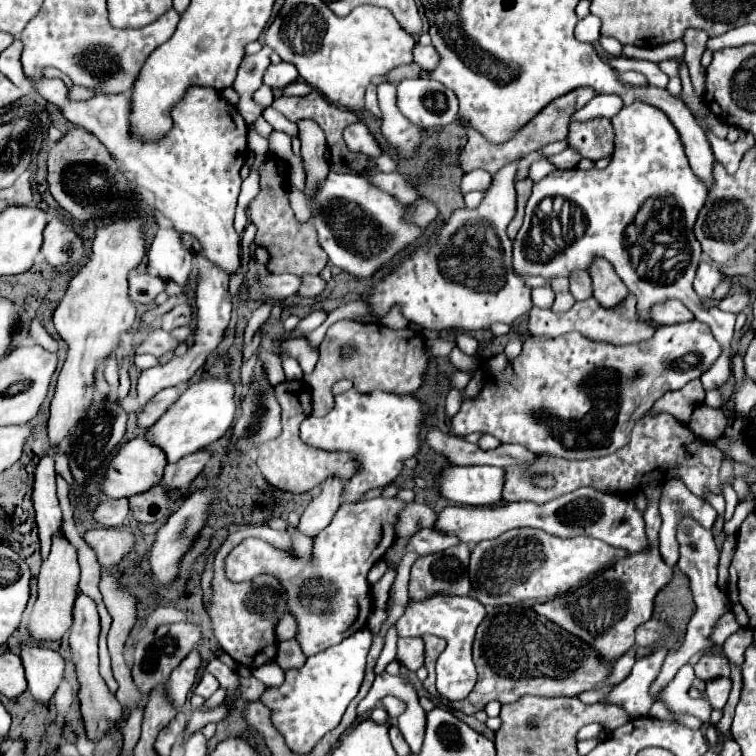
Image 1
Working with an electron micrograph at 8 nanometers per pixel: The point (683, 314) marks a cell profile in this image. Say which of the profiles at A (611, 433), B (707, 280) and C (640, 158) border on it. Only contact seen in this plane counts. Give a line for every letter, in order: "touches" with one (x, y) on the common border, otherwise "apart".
A: touches (676, 323)
B: apart
C: touches (672, 298)

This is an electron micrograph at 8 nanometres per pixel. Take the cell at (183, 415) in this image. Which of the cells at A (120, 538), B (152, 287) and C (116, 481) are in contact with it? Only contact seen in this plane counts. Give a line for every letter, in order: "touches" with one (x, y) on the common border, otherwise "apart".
A: apart
B: apart
C: touches (156, 446)

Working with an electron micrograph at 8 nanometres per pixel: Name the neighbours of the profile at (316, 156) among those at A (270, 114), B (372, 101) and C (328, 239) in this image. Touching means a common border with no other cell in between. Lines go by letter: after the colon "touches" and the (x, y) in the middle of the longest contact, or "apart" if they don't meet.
A: touches (298, 128)
B: apart
C: touches (319, 181)

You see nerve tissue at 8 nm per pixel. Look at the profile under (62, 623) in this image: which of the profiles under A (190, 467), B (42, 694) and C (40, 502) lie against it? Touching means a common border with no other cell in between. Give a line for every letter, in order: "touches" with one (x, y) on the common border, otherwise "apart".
A: apart
B: touches (37, 640)
C: touches (51, 545)

